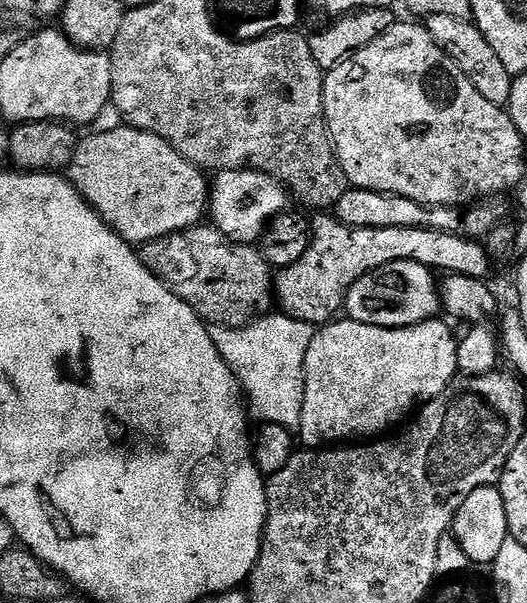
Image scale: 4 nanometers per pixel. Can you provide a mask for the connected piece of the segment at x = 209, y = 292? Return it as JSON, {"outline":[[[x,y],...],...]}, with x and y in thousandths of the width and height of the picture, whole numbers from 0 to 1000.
{"outline":[[[380,371],[376,375],[361,375],[357,381],[345,381],[334,388],[323,388],[288,401],[277,401],[268,410],[268,426],[275,444],[283,444],[283,451],[290,451],[290,458],[298,458],[298,464],[306,464],[306,471],[313,471],[321,478],[321,484],[328,484],[343,498],[351,498],[351,504],[359,504],[359,511],[366,511],[366,517],[374,517],[378,526],[400,541],[469,541],[476,534],[482,534],[486,527],[505,522],[516,512],[518,444],[501,431],[499,416],[484,408],[467,408],[455,401],[435,400],[417,381],[408,380],[406,373]]]}

